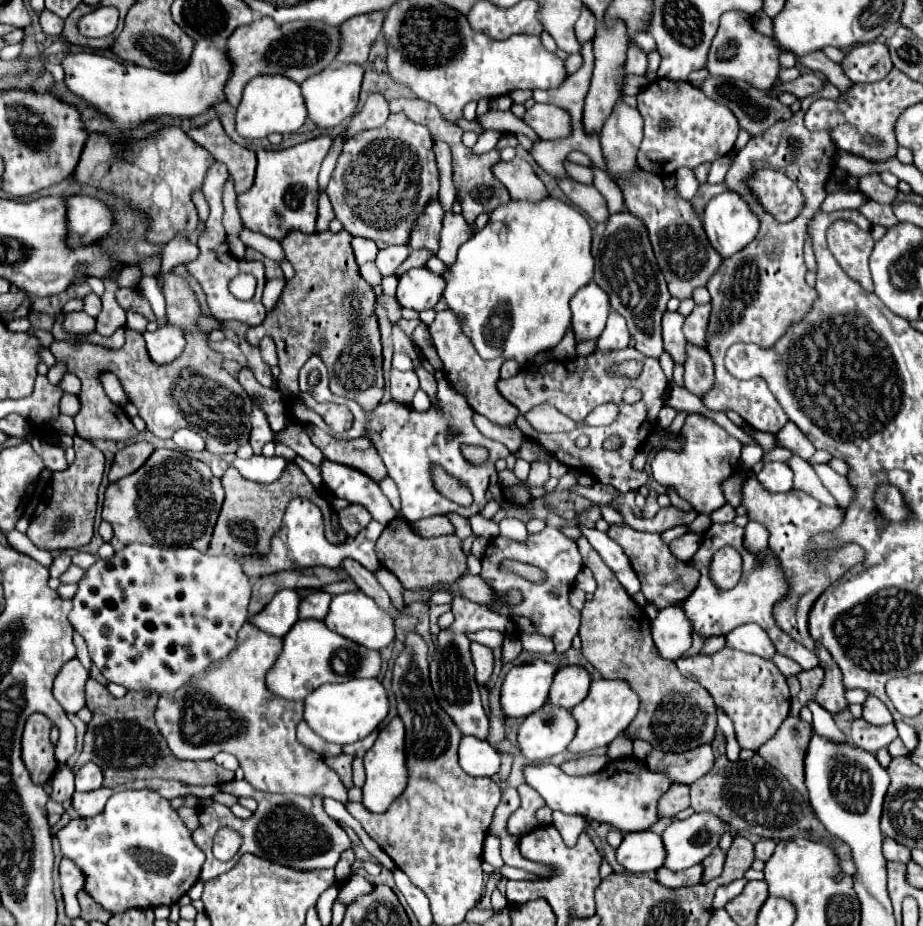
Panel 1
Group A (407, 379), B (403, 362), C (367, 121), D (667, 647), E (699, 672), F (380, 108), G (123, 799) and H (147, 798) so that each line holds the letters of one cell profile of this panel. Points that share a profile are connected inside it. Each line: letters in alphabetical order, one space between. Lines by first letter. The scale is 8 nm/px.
A
B
C F
D
E
G H

